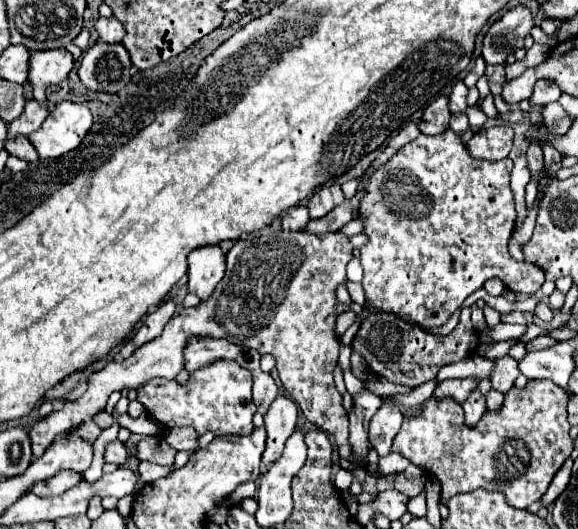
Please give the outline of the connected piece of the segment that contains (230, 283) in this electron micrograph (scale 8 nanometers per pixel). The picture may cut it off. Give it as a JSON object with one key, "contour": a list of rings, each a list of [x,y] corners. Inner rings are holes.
{"contour":[[[269,231],[269,233],[255,233],[249,237],[243,237],[235,241],[235,245],[227,253],[227,271],[223,281],[217,285],[213,295],[203,301],[201,305],[193,309],[183,309],[179,317],[173,317],[163,333],[145,343],[141,349],[137,349],[129,359],[125,361],[111,361],[101,371],[91,373],[87,379],[87,391],[79,399],[65,401],[63,409],[53,411],[49,417],[39,419],[35,425],[29,427],[29,437],[33,443],[33,457],[41,457],[47,447],[53,443],[53,439],[65,435],[67,431],[79,427],[93,415],[101,413],[107,405],[107,399],[113,391],[123,389],[137,389],[145,385],[149,379],[163,377],[163,379],[175,379],[177,373],[183,369],[183,349],[189,337],[213,337],[213,339],[227,339],[229,343],[237,343],[243,347],[253,347],[259,351],[259,355],[273,355],[275,367],[279,371],[279,379],[285,385],[285,391],[293,397],[293,401],[299,405],[307,421],[321,427],[323,431],[329,431],[329,435],[335,439],[335,445],[339,447],[341,459],[353,463],[353,451],[347,437],[347,411],[341,405],[341,393],[335,389],[333,383],[333,369],[339,357],[339,341],[335,339],[335,287],[339,283],[345,283],[345,267],[349,259],[353,257],[353,247],[349,239],[341,233],[325,233],[325,235],[311,235],[305,231],[287,233],[287,231]]]}

